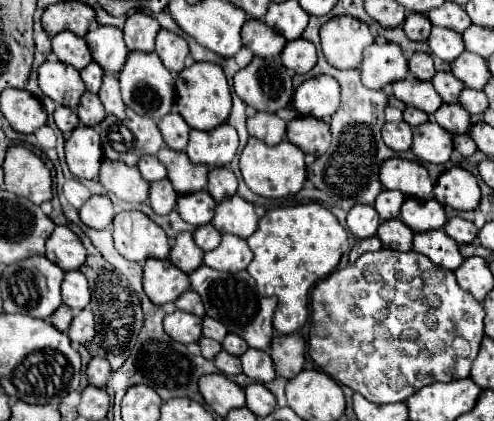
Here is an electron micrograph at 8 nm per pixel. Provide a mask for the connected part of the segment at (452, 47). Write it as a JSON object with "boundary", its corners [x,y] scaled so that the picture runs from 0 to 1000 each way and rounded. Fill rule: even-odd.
{"boundary":[[[897,64],[872,69],[868,112],[889,140],[909,145],[909,150],[941,121],[941,102],[937,102],[933,78],[921,78],[917,69],[897,69]]]}

